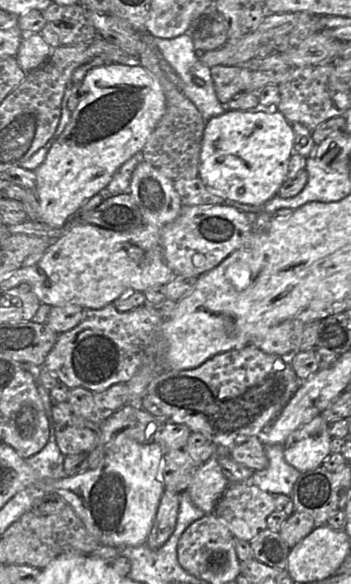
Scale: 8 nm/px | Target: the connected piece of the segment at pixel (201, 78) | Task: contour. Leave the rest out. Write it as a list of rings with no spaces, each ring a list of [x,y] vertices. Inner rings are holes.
[[[185,33],[172,39],[154,37],[154,42],[162,58],[180,77],[182,81],[182,93],[193,102],[205,122],[229,110],[218,100],[211,76],[211,68],[202,63],[196,56],[193,39],[190,33]]]

